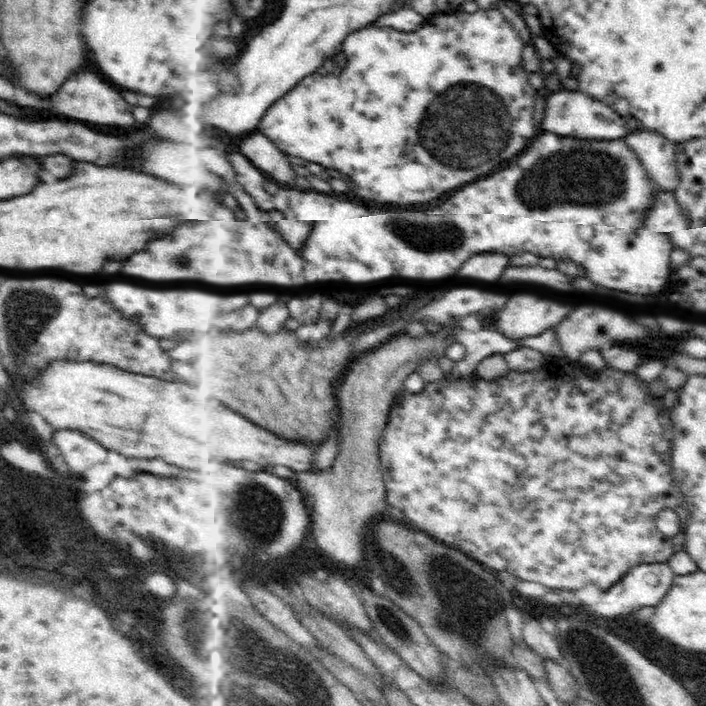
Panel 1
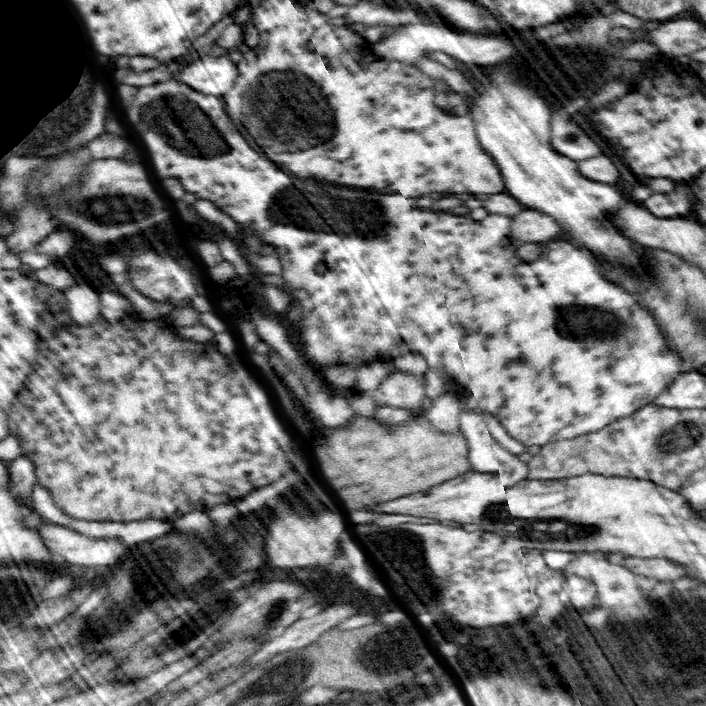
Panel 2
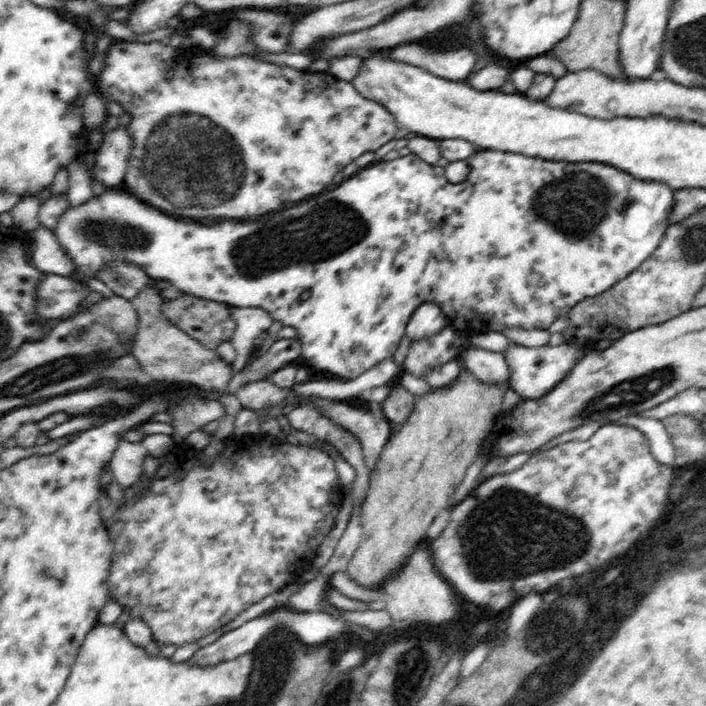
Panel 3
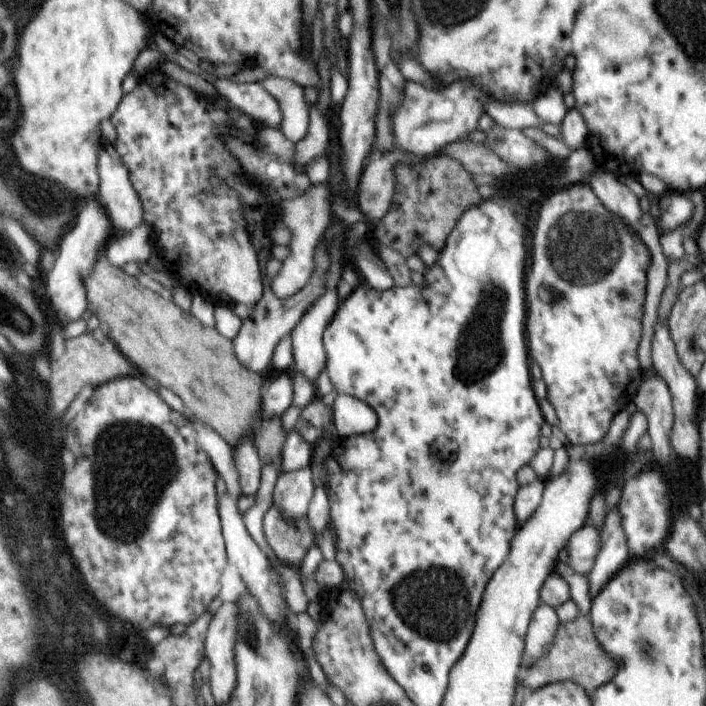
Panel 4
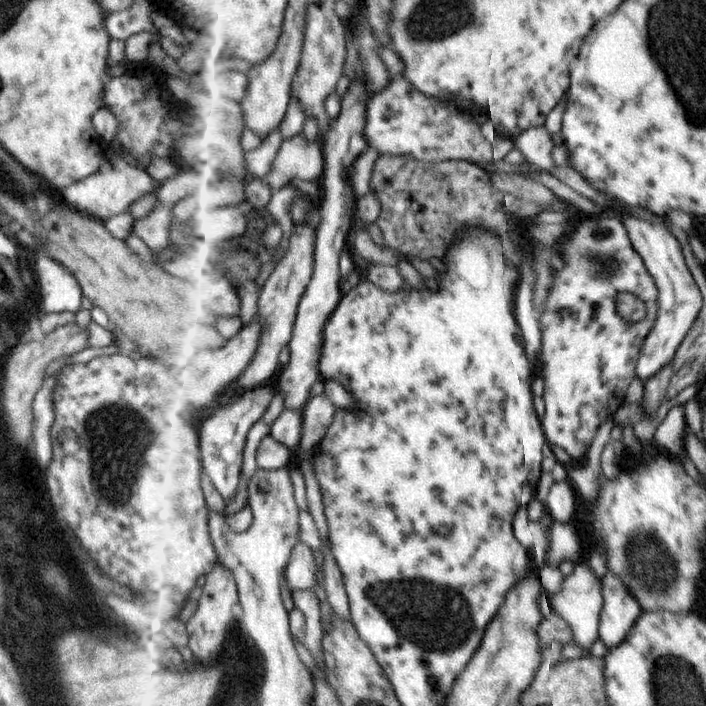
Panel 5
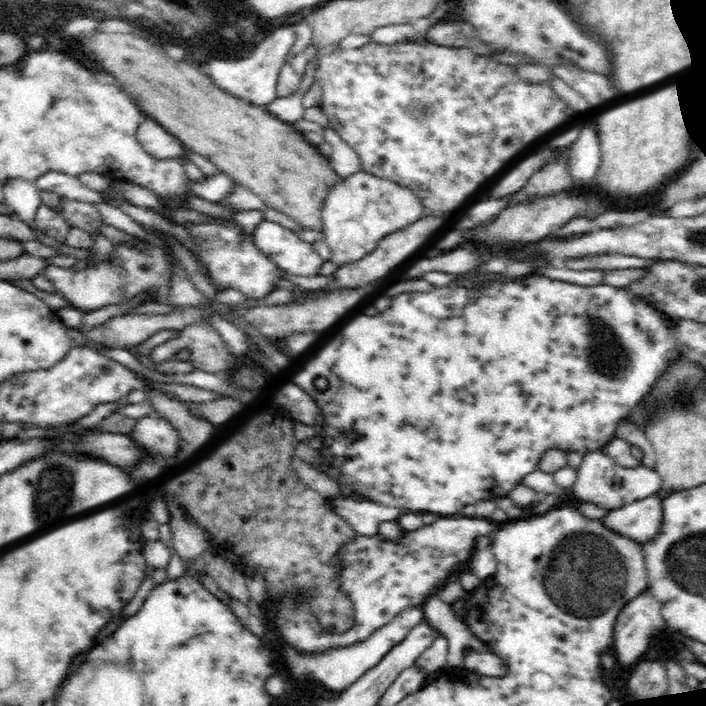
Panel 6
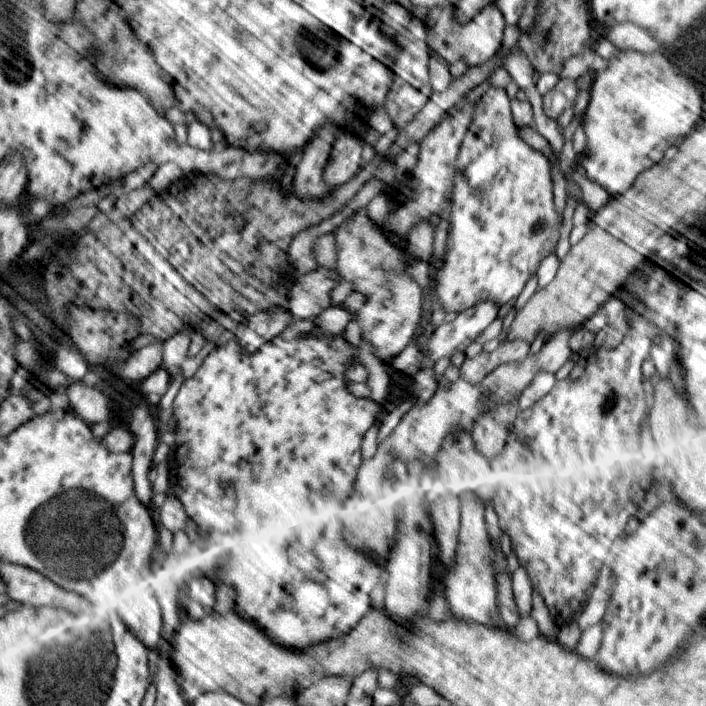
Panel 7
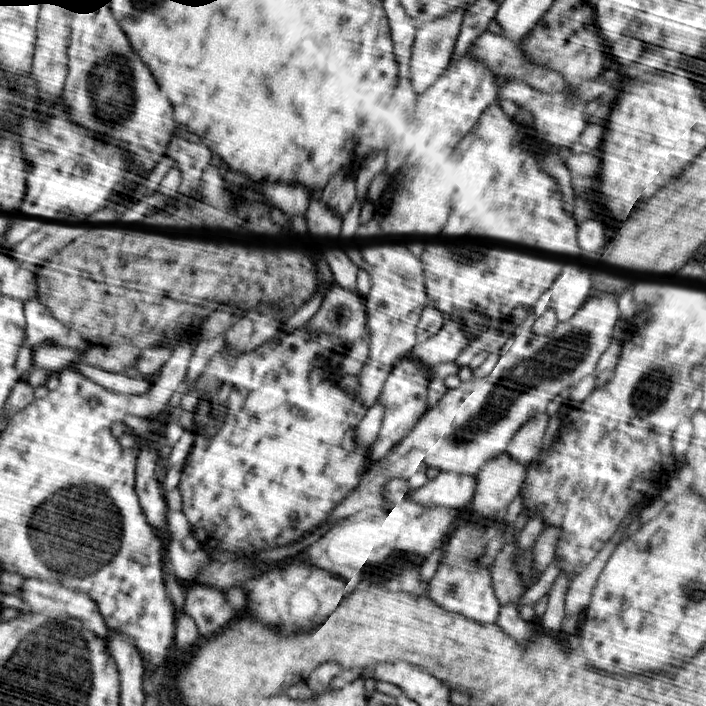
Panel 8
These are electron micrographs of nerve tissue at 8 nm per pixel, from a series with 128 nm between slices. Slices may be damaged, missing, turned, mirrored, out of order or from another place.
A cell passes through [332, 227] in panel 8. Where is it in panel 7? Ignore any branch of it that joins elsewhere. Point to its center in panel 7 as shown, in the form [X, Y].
[311, 164]

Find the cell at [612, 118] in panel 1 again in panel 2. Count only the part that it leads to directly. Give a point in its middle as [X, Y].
[213, 77]

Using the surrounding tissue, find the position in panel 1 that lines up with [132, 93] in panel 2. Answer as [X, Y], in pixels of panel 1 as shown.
[622, 177]

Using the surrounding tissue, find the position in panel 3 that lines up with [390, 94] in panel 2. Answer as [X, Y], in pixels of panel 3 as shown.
[255, 83]

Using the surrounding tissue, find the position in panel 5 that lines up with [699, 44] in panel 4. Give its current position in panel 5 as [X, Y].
[690, 67]

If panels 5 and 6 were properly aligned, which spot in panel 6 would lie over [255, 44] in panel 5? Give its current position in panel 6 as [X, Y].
[50, 347]

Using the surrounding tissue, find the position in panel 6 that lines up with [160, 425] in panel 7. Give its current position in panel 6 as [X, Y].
[455, 509]

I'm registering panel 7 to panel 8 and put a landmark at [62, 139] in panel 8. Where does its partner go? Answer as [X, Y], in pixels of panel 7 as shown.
[69, 106]

